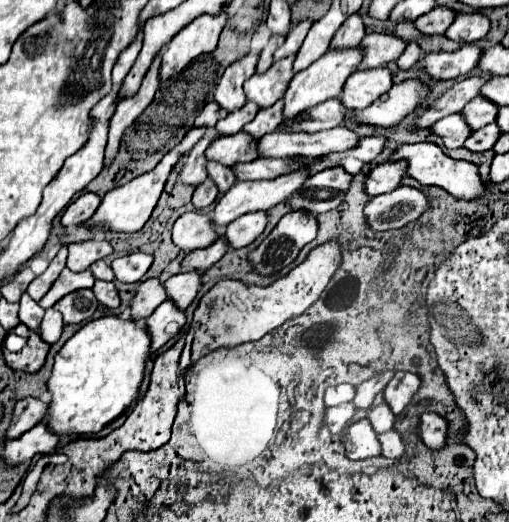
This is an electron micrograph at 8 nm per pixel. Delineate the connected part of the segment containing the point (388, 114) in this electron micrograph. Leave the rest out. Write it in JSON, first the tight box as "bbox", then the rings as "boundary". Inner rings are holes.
{"bbox":[353,79,427,127],"boundary":[[[409,79],[399,85],[393,85],[383,97],[379,97],[373,105],[353,115],[355,123],[393,127],[403,121],[405,115],[417,109],[419,101],[427,97],[427,87],[419,79]]]}

